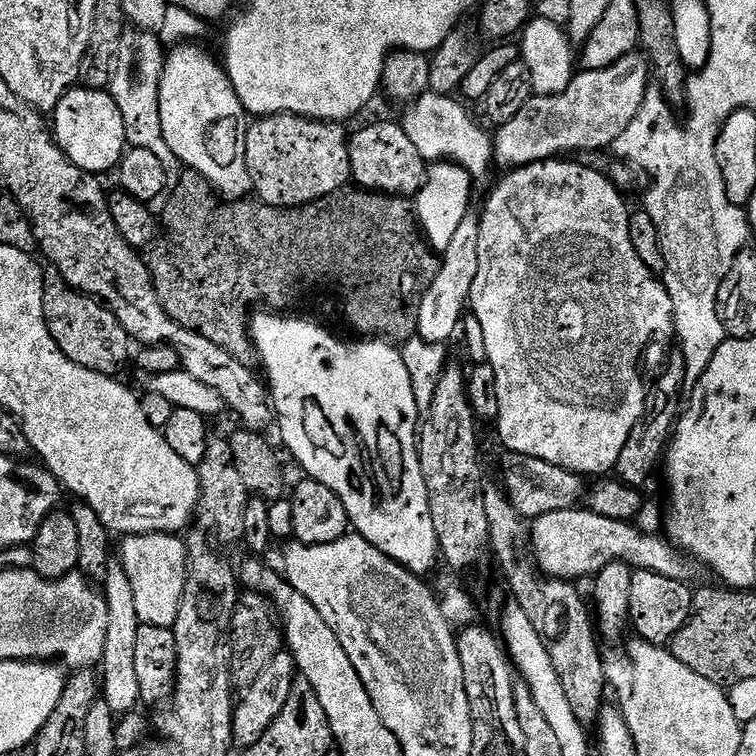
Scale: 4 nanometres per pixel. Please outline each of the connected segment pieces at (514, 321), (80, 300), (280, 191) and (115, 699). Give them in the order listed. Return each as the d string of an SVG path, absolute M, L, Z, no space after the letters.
M553 158L551 160L543 160L537 164L528 164L525 168L513 168L503 173L504 177L496 184L496 192L492 192L484 200L484 209L478 212L480 217L480 229L478 230L478 278L474 278L474 286L470 290L470 312L478 318L478 322L482 325L482 339L486 341L486 354L488 355L487 363L494 370L494 378L496 379L496 389L498 390L498 410L500 411L498 419L495 421L494 427L500 431L500 440L505 445L507 451L517 452L523 456L530 458L542 458L542 462L550 462L554 466L562 466L571 472L579 472L581 477L600 478L605 474L611 473L615 469L618 462L618 454L622 454L622 450L626 446L626 442L630 438L630 430L634 430L634 426L638 426L638 422L644 418L644 402L646 399L646 387L644 388L644 380L640 377L640 359L644 356L644 351L648 348L648 343L655 338L659 332L664 332L673 327L672 322L672 299L666 290L663 279L657 278L653 272L642 262L642 258L638 258L638 254L634 250L634 242L630 242L630 222L632 216L628 208L624 205L621 189L615 188L612 181L602 172L590 170L586 165L579 162L573 162L568 158Z
M55 270L49 271L44 278L44 317L54 342L60 347L62 354L70 358L70 362L111 377L117 375L116 371L127 360L129 363L130 337L121 326L118 317L99 300L93 300L83 292L71 288Z
M265 116L257 119L255 122L249 123L248 133L246 134L246 166L250 170L250 178L255 195L259 197L263 203L274 206L275 208L296 208L299 204L309 204L315 200L320 200L323 196L334 194L338 189L345 187L349 183L352 175L352 167L350 166L350 154L348 153L349 137L344 136L345 125L340 122L329 122L327 120L308 120L304 116Z
M113 562L108 565L108 577L102 582L102 595L110 614L110 626L106 626L106 650L98 665L102 673L102 699L112 712L123 714L133 711L141 703L138 674L134 671L134 645L141 622L134 607L134 590L130 587L130 578L125 574L123 564Z

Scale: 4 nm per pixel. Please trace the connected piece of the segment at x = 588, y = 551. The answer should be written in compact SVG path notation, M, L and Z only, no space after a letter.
M584 506L554 510L531 521L532 555L536 557L537 568L553 580L580 582L583 576L591 577L601 572L603 568L610 566L610 562L623 560L641 572L662 574L662 578L691 581L697 565L682 554L671 540L663 535L647 536L646 533L639 532L636 526L627 520L602 518L602 514L594 514Z

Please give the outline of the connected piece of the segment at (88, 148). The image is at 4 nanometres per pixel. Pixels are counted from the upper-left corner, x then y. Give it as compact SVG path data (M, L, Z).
M74 86L56 104L50 116L53 139L68 160L86 174L101 174L119 165L127 149L124 119L112 94L105 89Z

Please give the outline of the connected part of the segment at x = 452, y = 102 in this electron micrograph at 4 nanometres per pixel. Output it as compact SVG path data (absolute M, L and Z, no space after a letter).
M429 90L403 109L402 126L406 130L406 138L414 142L425 162L458 164L465 168L469 176L479 178L487 174L488 167L493 167L493 137L480 129L479 122L463 106L455 95L443 96Z

